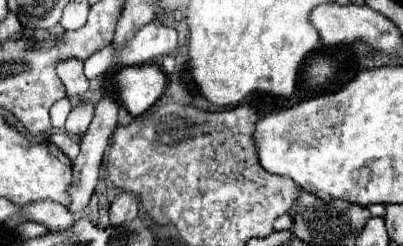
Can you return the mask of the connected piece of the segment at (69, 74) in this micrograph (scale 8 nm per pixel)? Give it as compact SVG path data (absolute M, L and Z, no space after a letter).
M66 59L66 61L58 61L56 67L58 67L58 77L66 85L68 97L78 97L78 99L84 97L88 89L88 79L84 77L82 61Z

